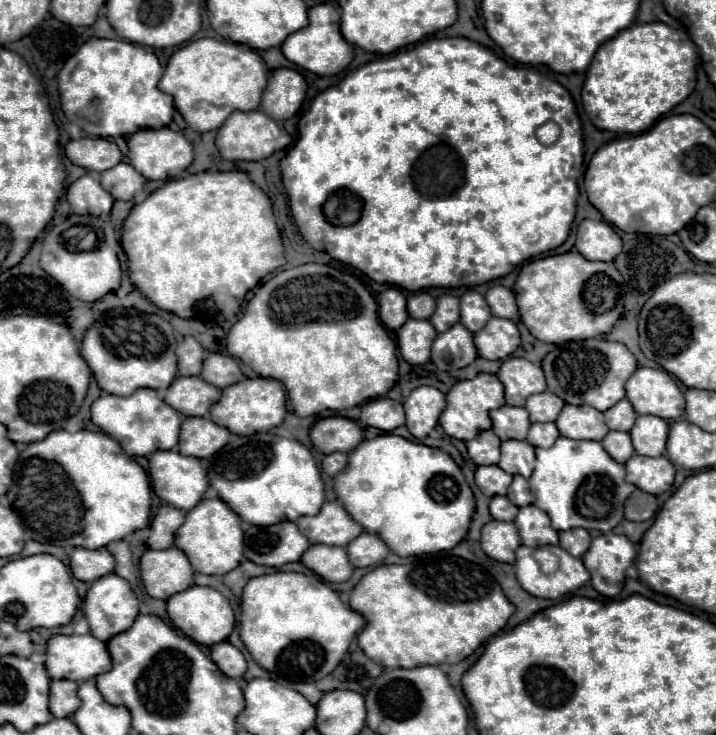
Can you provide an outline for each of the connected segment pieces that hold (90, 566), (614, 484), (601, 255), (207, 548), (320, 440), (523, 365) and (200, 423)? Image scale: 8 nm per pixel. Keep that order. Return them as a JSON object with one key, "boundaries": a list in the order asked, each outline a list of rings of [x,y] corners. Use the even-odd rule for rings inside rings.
{"boundaries":[[[[76,547],[70,553],[70,569],[76,579],[92,583],[102,575],[108,575],[114,571],[114,557],[104,547],[94,551]]],[[[558,437],[552,447],[536,449],[530,489],[536,497],[534,505],[550,515],[556,531],[582,527],[588,531],[596,529],[600,533],[610,533],[624,519],[624,501],[636,489],[624,479],[624,475],[624,465],[614,463],[600,441]]],[[[584,219],[578,225],[576,249],[590,261],[614,261],[622,251],[622,239],[606,221]]],[[[202,499],[192,511],[186,513],[184,525],[176,531],[174,545],[186,553],[194,571],[204,575],[226,575],[242,561],[244,531],[240,529],[238,515],[234,515],[222,499]]],[[[334,415],[316,421],[316,425],[310,431],[310,439],[314,447],[326,455],[334,451],[348,453],[354,447],[358,447],[358,443],[364,439],[364,433],[356,421]]],[[[520,357],[506,359],[496,375],[504,385],[506,405],[512,407],[524,407],[530,395],[546,391],[546,379],[542,367],[530,363],[528,359]]],[[[190,417],[182,423],[178,451],[182,455],[210,459],[228,443],[230,433],[210,417]]]]}

